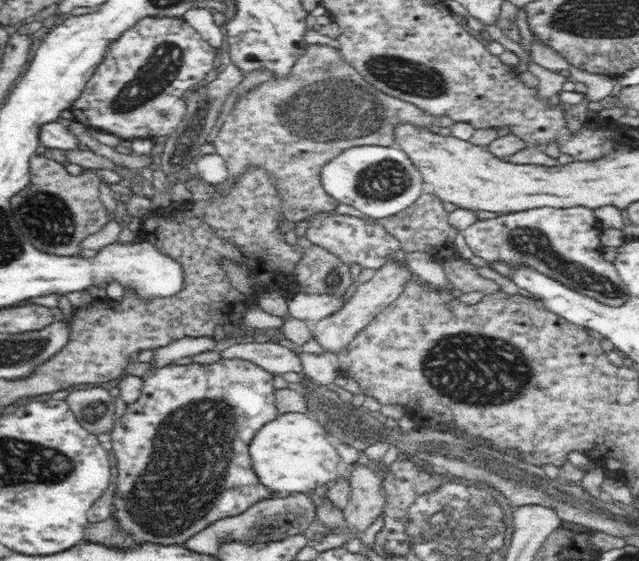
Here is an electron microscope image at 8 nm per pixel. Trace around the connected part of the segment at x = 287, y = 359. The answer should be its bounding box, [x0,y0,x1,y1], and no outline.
[221,341,303,375]

